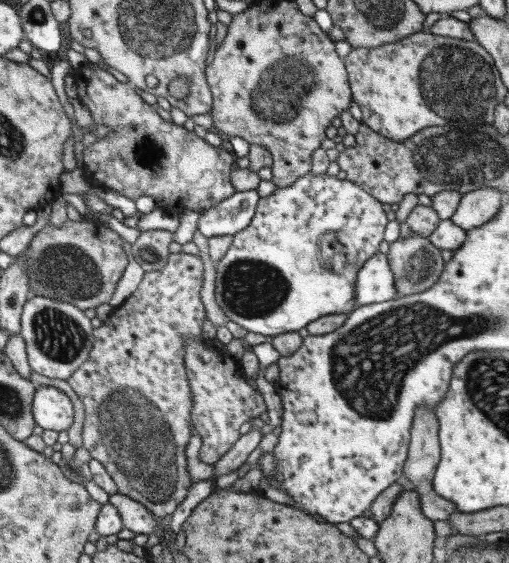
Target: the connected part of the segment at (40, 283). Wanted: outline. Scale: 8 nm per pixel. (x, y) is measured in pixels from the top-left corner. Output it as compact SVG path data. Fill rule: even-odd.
M68 219L61 228L49 223L32 237L26 251L19 256L28 257L26 272L31 296L66 301L82 310L107 303L128 265L119 234L90 219L77 222Z

